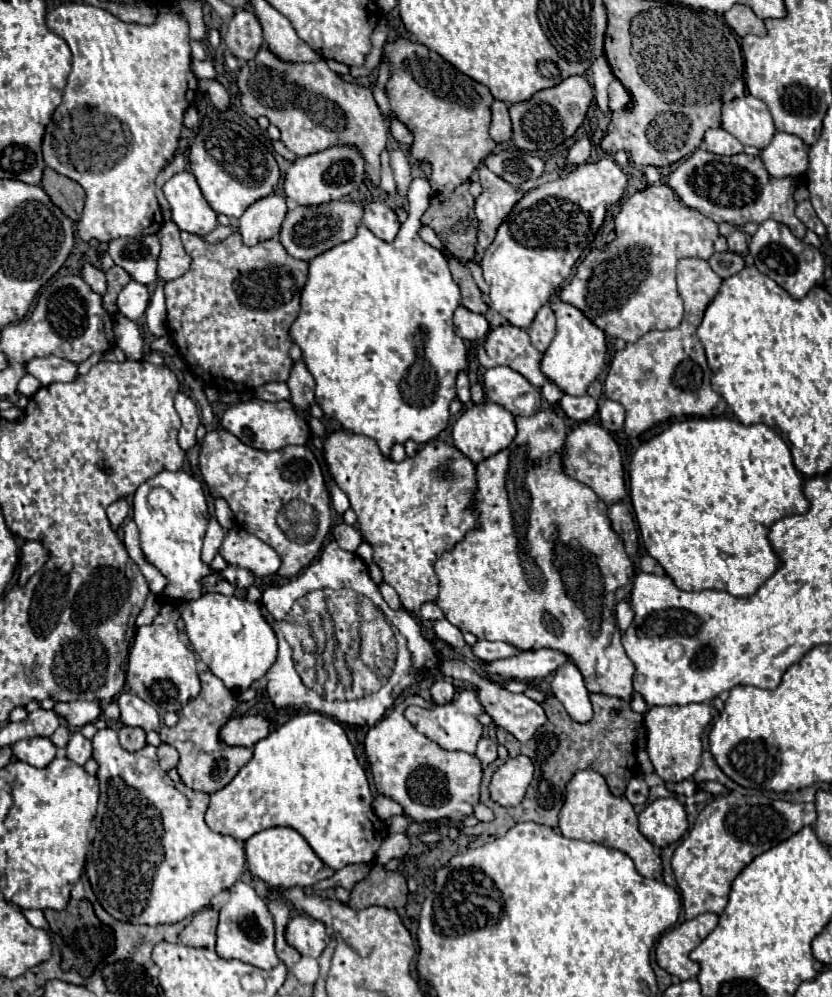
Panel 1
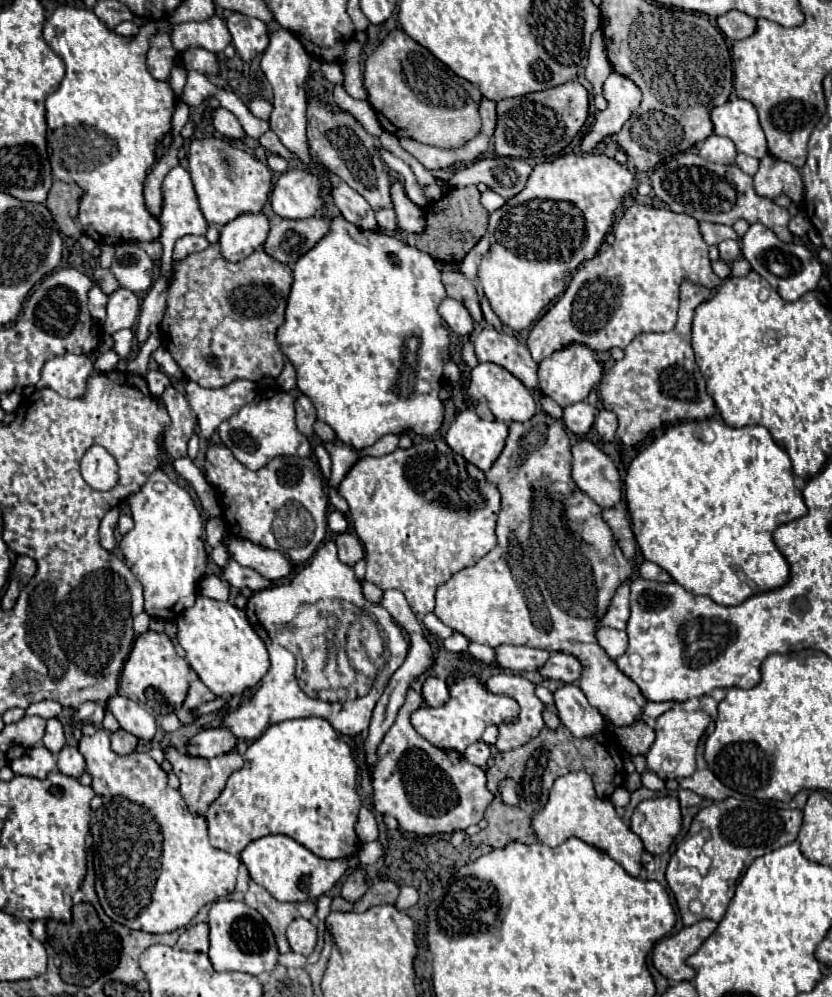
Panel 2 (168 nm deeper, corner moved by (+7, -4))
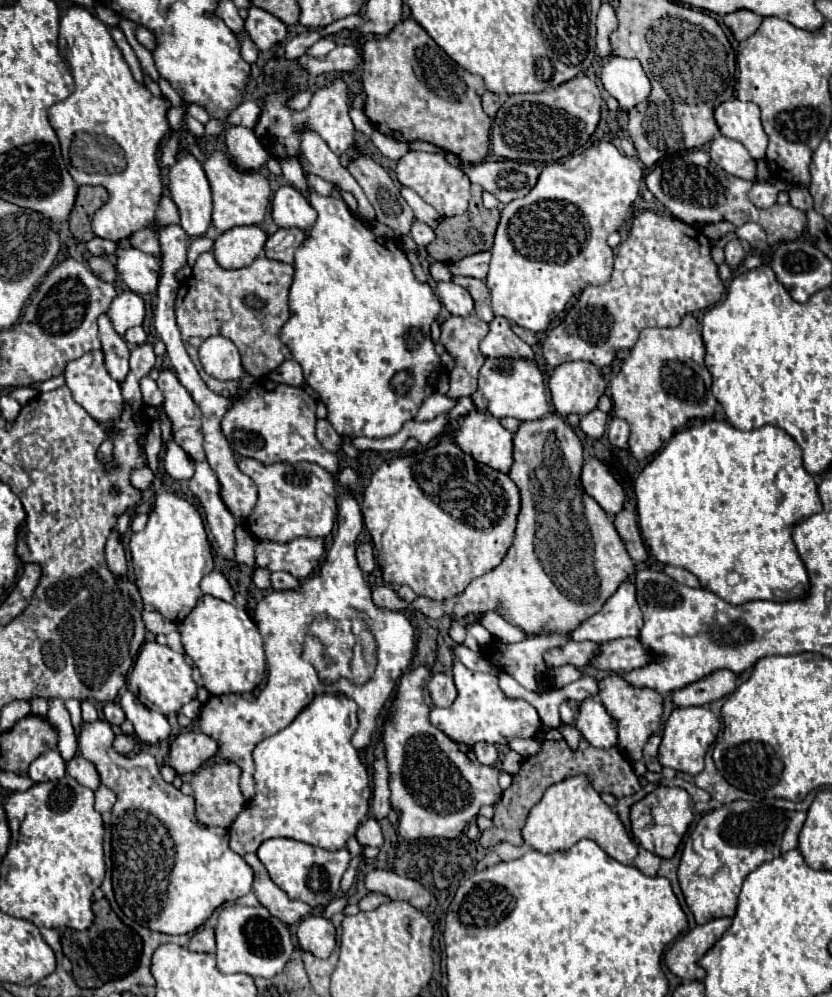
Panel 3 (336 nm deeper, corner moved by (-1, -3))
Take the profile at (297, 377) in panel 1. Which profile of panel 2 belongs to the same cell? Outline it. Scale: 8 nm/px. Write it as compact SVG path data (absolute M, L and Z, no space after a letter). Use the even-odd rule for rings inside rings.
M302 394L300 398L296 398L296 424L298 424L298 430L304 436L312 438L314 436L314 428L312 428L314 422L316 422L316 408L310 402L310 398Z

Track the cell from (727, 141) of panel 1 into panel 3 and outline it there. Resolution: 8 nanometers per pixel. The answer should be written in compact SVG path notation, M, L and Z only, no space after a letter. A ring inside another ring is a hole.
M720 135L710 143L710 157L726 173L740 177L740 179L754 181L756 163L742 143Z

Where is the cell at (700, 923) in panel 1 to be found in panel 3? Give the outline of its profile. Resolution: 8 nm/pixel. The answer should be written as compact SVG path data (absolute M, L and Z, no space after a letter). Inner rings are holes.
M712 919L676 939L664 955L666 967L682 981L702 981L706 971L698 965L698 961L722 937L730 923L732 919Z

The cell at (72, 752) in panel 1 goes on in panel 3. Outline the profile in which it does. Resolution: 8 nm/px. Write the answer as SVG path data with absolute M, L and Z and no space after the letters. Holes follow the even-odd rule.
M76 755L74 759L70 759L70 761L66 763L66 771L68 771L68 775L74 777L80 785L84 785L84 787L88 787L88 789L92 789L92 791L100 785L100 777L98 777L96 767L94 767L90 761L86 761L82 755Z

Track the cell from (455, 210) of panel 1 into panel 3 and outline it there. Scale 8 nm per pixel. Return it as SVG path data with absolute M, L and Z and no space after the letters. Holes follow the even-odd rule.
M472 185L472 199L470 199L470 207L456 217L446 217L438 223L436 227L436 239L434 243L430 243L426 247L428 255L436 261L442 263L456 263L460 259L464 259L466 255L472 253L480 253L480 251L490 251L492 249L492 241L494 241L494 233L496 233L496 225L500 219L500 211L498 209L486 209L482 205L482 187Z

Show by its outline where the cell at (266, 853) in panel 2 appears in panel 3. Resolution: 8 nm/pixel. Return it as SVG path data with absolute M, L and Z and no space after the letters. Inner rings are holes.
M276 837L268 839L258 847L258 859L266 867L270 879L288 893L290 899L298 899L308 903L310 907L324 907L328 905L340 891L340 879L348 867L350 853L348 849L338 851L326 851L296 839L288 837Z

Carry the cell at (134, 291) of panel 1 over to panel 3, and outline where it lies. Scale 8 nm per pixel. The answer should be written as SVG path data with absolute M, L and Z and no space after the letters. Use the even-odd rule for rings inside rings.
M122 291L114 297L108 315L114 323L118 335L124 335L126 329L142 325L144 321L144 299L134 291Z

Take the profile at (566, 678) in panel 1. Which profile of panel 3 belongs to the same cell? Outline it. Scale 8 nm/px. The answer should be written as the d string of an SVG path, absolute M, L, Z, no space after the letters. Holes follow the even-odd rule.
M588 697L580 701L574 727L594 747L608 749L608 747L614 747L618 741L614 719L608 715L604 705L596 697Z

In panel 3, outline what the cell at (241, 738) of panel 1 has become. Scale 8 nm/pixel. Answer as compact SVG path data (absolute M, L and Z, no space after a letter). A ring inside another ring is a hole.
M188 731L180 733L174 743L170 745L170 759L168 763L180 773L194 773L198 767L208 763L218 755L218 741L208 737L202 731Z

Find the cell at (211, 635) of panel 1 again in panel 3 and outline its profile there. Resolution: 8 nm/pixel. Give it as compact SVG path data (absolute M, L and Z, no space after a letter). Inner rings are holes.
M204 595L190 615L178 625L186 655L196 663L202 673L204 687L212 695L246 693L258 687L266 675L264 639L247 612L232 603Z

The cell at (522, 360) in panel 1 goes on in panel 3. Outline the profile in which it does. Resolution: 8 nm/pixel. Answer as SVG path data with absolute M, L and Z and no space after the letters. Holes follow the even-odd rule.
M494 317L488 335L480 343L480 351L484 357L510 357L534 361L532 347L526 345L516 333L512 333L504 317Z

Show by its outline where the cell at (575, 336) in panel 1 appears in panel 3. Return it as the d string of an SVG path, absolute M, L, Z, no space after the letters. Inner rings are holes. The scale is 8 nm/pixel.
M570 361L548 371L548 389L560 415L586 415L596 407L606 383L594 363Z

